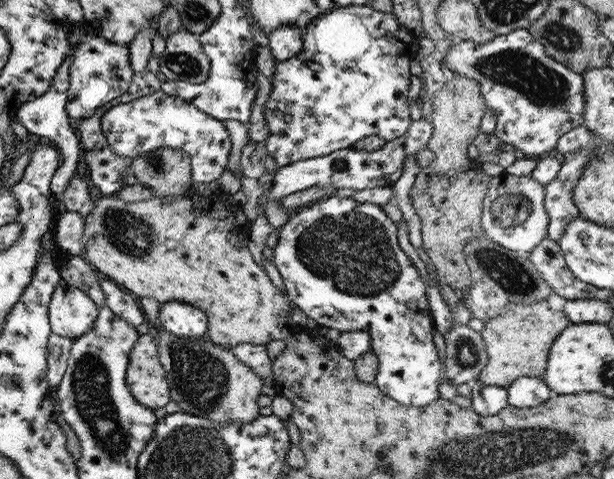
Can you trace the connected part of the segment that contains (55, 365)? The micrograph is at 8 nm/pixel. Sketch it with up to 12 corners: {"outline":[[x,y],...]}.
{"outline":[[50,333],[46,373],[50,390],[64,376],[74,338]]}

